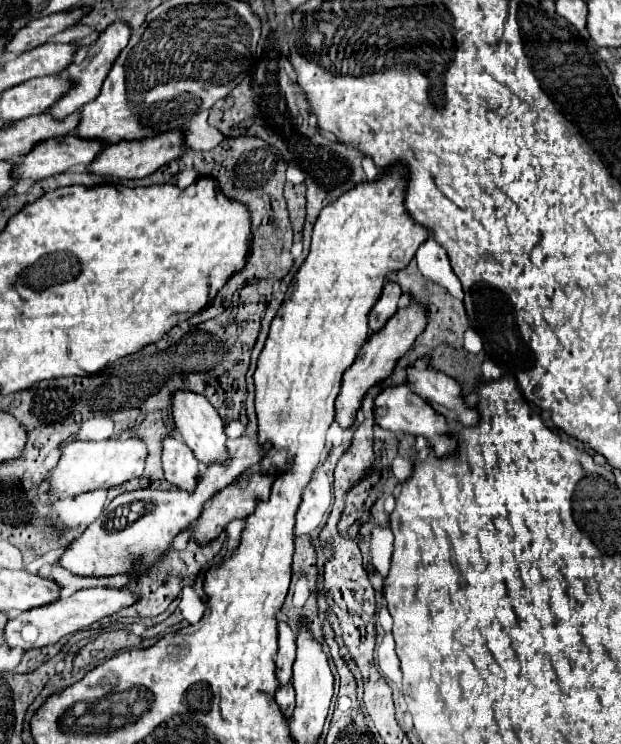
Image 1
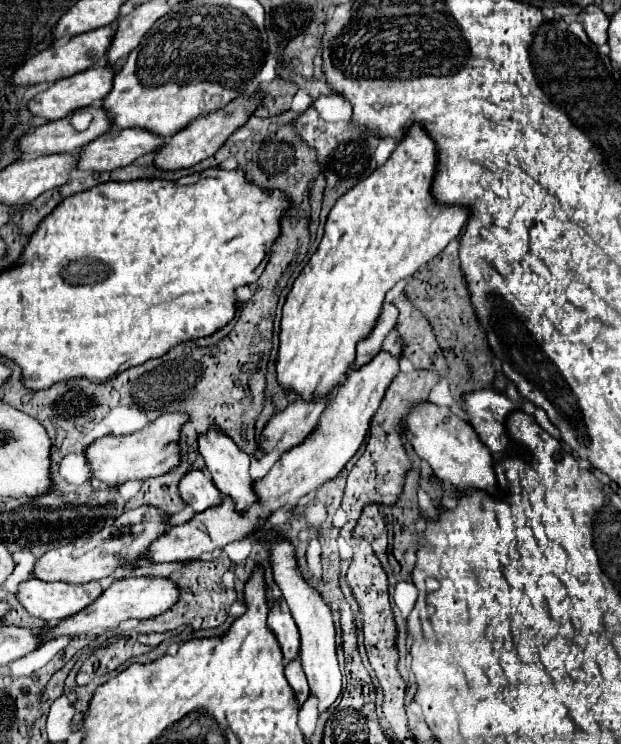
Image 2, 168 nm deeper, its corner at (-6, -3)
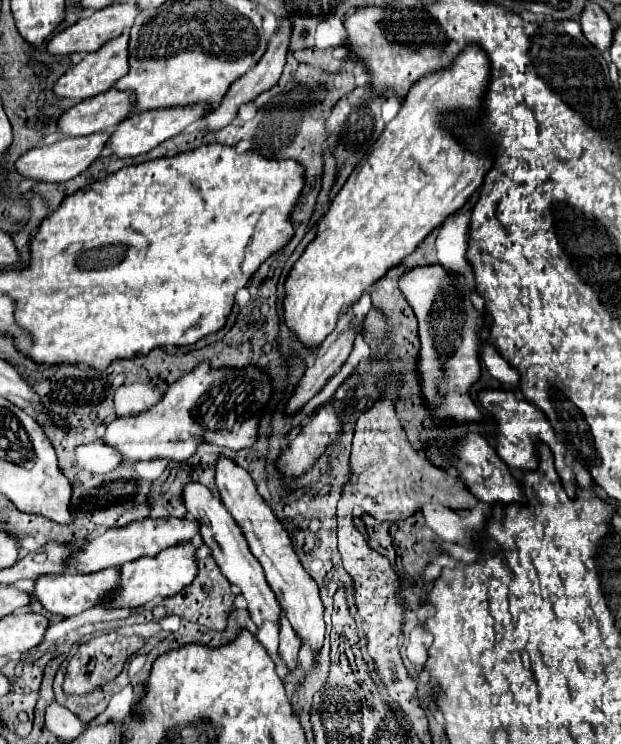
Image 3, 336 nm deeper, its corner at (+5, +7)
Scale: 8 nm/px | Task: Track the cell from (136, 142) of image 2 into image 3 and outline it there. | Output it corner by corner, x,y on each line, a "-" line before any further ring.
193,104
193,106
173,106
173,108
165,108
165,110
147,110
147,112
131,114
111,134
111,140
109,140
107,146
113,148
117,152
117,156
121,156
121,158
147,154
153,148
157,148
159,144
163,144
165,140
175,138
177,134
181,134
189,124
203,118
207,114
207,110
211,110
211,108
213,106
209,106
209,104

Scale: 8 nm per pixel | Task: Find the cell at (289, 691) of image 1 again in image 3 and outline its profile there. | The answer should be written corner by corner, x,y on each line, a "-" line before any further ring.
281,614
279,630
281,630
279,654
281,654
283,660
287,662
289,670
295,670
295,666
297,666
297,652
299,652
299,648
301,648
301,638
299,638
297,632
291,628
291,624
289,624
289,620
285,618
285,614

